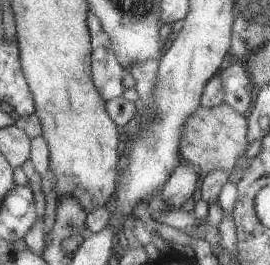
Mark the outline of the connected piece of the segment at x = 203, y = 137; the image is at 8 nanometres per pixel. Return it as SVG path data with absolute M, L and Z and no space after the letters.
M227 103L211 108L200 104L184 122L179 141L180 156L187 165L206 174L217 169L231 172L238 158L245 154L249 146L247 133L248 118L233 110Z

